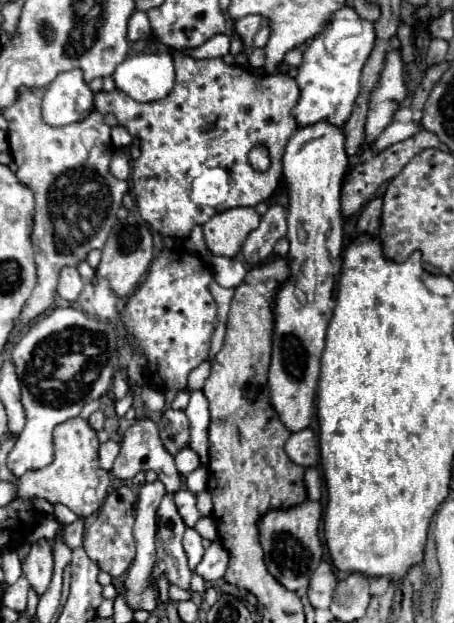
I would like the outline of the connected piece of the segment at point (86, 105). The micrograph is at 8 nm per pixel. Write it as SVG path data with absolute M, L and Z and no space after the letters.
M82 69L60 73L42 99L42 117L48 125L62 127L82 121L94 109L94 93L84 81Z

